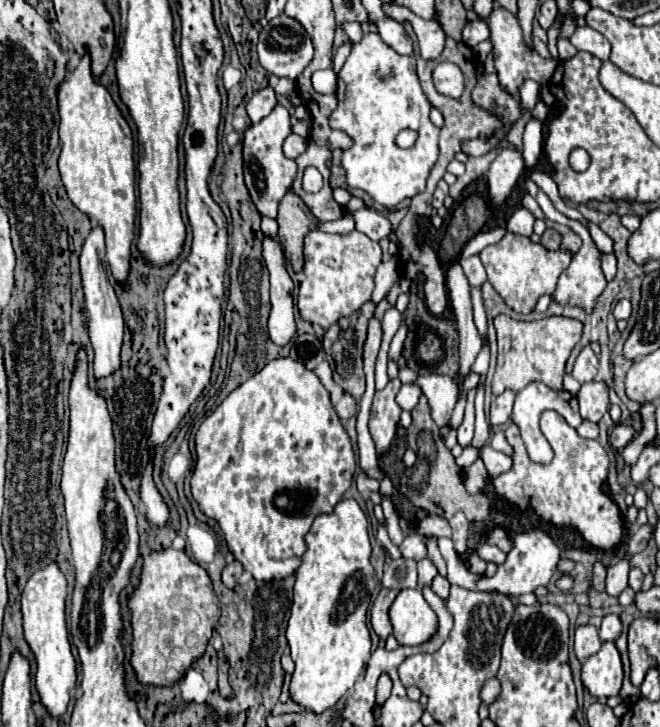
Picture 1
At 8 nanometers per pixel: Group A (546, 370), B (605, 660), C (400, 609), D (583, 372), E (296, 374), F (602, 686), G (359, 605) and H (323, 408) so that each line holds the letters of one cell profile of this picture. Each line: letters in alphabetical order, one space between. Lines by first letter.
A
B F
C
D
E H
G

